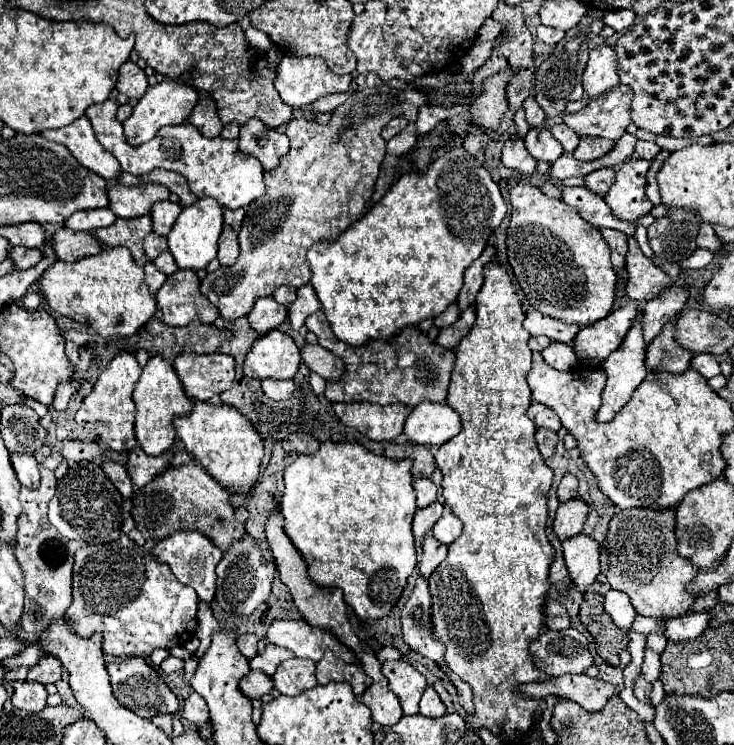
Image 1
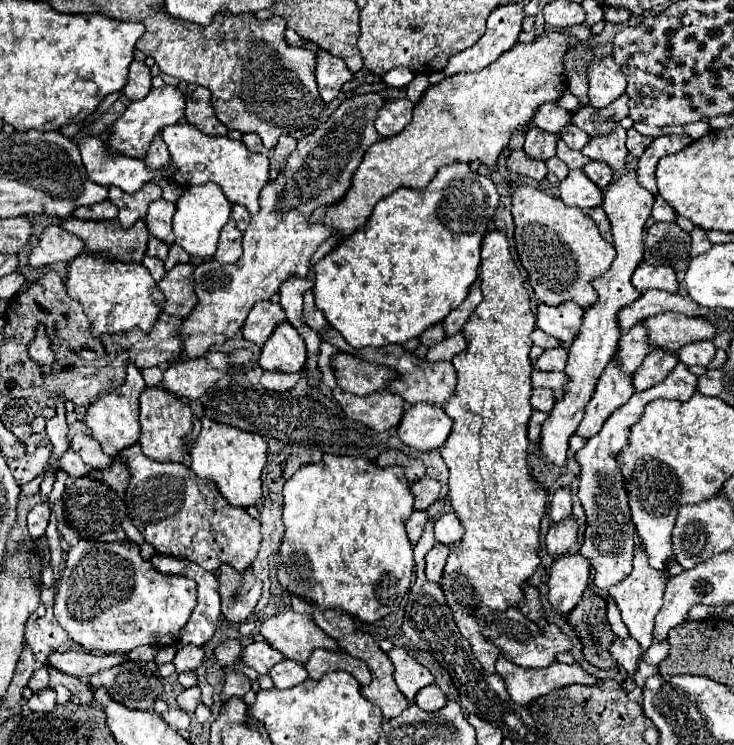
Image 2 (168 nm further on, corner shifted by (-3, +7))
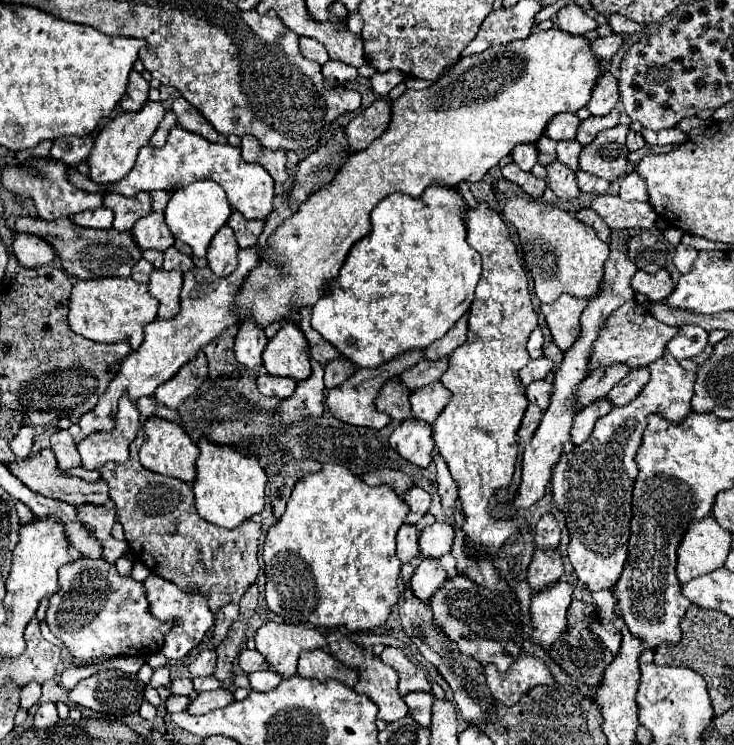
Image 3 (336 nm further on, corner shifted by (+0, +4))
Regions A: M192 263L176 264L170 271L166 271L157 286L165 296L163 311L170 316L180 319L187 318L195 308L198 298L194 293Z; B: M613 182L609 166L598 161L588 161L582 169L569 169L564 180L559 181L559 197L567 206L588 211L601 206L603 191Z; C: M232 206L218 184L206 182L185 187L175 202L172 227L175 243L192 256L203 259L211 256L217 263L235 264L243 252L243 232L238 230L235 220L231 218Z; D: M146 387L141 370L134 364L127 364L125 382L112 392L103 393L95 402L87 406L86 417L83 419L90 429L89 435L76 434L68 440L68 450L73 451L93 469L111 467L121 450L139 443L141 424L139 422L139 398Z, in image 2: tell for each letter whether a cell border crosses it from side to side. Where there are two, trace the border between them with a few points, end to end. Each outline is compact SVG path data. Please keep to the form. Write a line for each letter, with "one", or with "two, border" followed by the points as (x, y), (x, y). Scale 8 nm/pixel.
A: one
B: two, border (582, 169), (583, 173), (603, 190)
C: two, border (230, 216), (221, 228), (213, 256)
D: two, border (89, 435), (103, 451), (115, 458)

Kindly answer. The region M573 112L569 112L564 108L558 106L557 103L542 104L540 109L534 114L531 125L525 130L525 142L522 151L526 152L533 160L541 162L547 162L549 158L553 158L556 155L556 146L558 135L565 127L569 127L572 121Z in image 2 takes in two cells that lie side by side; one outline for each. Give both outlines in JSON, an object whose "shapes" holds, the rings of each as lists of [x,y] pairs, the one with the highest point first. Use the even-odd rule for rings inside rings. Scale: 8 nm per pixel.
{"shapes":[[[[557,103],[542,104],[534,114],[531,125],[542,131],[550,132],[550,135],[559,135],[562,129],[569,127],[573,112],[569,112],[558,106]]],[[[529,125],[525,131],[524,147],[521,149],[526,155],[545,163],[556,155],[557,135],[550,135],[550,132],[542,131],[533,125]]]]}

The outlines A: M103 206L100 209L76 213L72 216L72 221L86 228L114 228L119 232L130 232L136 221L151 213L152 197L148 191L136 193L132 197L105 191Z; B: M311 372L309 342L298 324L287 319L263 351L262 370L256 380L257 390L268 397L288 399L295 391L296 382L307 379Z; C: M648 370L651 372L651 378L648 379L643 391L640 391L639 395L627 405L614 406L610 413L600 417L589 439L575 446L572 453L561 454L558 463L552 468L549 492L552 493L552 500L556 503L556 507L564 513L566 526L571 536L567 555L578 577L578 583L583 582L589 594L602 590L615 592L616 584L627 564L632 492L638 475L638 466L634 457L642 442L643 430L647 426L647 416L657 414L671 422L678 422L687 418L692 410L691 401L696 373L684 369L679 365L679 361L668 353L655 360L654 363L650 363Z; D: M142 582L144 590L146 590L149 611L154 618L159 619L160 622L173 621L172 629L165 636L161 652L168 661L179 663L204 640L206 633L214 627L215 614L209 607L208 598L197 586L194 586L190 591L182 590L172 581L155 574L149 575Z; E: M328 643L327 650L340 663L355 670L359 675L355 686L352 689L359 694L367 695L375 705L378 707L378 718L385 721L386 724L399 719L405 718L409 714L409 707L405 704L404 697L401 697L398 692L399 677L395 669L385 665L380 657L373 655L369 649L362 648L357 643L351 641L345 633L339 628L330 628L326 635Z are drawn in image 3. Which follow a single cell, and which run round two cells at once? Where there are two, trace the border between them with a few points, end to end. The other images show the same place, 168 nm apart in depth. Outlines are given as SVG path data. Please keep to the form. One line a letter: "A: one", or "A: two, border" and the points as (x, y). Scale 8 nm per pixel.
A: two, border (104, 206), (107, 206), (113, 213), (112, 227)
B: two, border (261, 370), (270, 374), (290, 376), (295, 382)
C: one
D: one
E: one

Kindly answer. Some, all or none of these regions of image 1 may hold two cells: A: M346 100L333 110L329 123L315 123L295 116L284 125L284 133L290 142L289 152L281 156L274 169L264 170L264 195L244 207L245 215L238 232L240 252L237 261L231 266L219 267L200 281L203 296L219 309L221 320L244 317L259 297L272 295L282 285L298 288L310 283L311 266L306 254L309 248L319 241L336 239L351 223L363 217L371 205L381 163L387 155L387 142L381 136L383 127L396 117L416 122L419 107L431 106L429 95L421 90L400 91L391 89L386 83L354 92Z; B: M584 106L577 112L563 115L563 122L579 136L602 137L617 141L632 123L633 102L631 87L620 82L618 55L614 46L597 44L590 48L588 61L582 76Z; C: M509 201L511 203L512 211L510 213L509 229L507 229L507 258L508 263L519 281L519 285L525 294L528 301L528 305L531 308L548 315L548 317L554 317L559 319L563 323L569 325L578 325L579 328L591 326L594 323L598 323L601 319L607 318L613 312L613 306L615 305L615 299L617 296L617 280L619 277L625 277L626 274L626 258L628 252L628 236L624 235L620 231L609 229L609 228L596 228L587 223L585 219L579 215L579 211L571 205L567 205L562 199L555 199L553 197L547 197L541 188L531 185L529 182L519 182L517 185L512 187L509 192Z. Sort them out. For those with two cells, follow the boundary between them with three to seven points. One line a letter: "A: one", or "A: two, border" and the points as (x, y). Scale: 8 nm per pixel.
A: one
B: two, border (620, 82), (594, 98), (585, 95)
C: two, border (598, 228), (597, 230), (609, 247), (609, 257), (613, 270), (619, 276)

